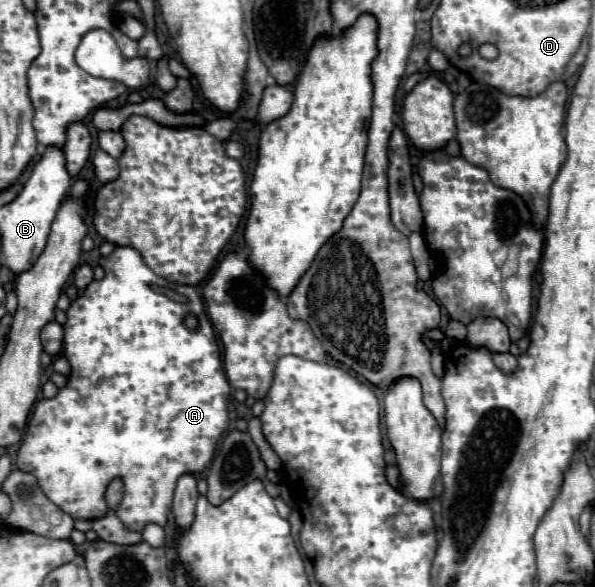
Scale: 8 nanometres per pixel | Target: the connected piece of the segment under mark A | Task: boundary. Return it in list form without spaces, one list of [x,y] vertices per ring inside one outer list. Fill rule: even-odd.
[[[116,247],[112,251],[110,257],[100,259],[100,265],[104,267],[106,277],[100,283],[90,283],[84,293],[80,297],[76,297],[70,305],[70,309],[66,311],[66,323],[64,323],[64,357],[70,363],[70,375],[68,381],[62,389],[58,389],[58,395],[52,399],[40,399],[34,407],[32,419],[28,423],[28,431],[26,437],[18,449],[18,457],[16,457],[16,465],[20,471],[24,473],[32,473],[38,479],[38,485],[42,487],[44,495],[56,503],[64,513],[68,515],[76,515],[74,519],[100,519],[102,515],[98,513],[106,513],[108,505],[104,501],[104,493],[108,483],[114,477],[122,477],[124,481],[124,499],[120,501],[116,515],[122,521],[122,525],[128,531],[142,531],[148,523],[156,523],[160,527],[164,527],[168,523],[168,513],[170,513],[170,505],[172,505],[172,497],[174,497],[174,487],[180,475],[196,475],[202,473],[216,451],[216,443],[222,437],[222,433],[228,427],[228,407],[226,407],[226,399],[230,393],[230,385],[226,379],[226,373],[222,369],[222,361],[220,361],[220,349],[218,349],[218,341],[212,329],[212,323],[204,311],[204,301],[198,295],[198,291],[194,287],[188,285],[176,285],[170,283],[162,277],[158,277],[154,271],[150,271],[150,267],[146,267],[146,263],[142,261],[140,253],[130,249],[130,247]],[[192,313],[198,317],[198,329],[190,331],[184,325],[184,317]]]

